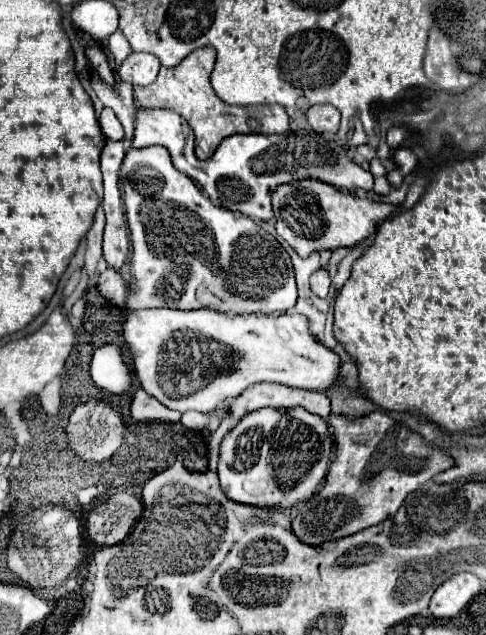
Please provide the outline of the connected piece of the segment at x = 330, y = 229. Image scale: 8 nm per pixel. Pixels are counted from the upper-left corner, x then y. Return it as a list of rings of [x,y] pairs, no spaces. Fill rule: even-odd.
[[[304,179],[288,185],[278,185],[272,193],[272,207],[276,215],[278,235],[300,255],[308,257],[314,251],[322,249],[340,249],[352,247],[376,231],[378,223],[392,215],[394,205],[376,203],[368,199],[354,197],[344,193],[338,187],[316,179]]]

